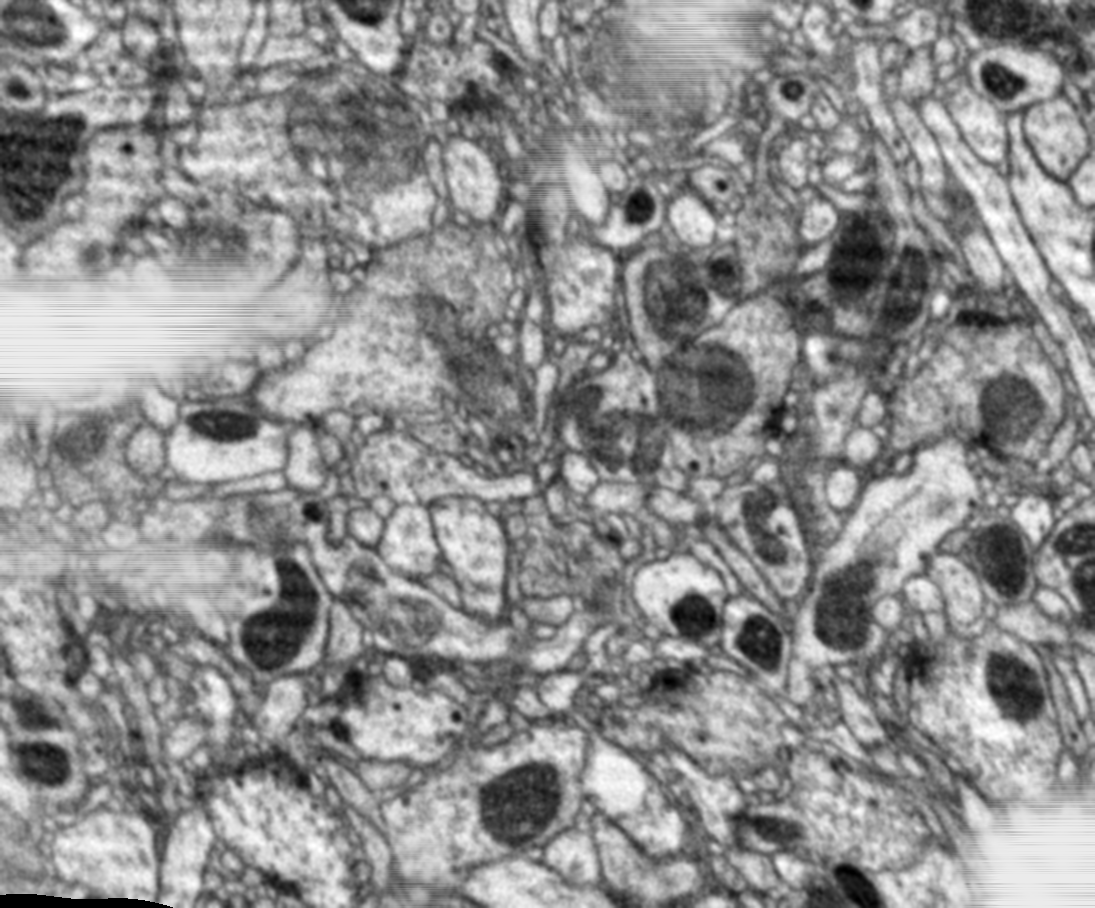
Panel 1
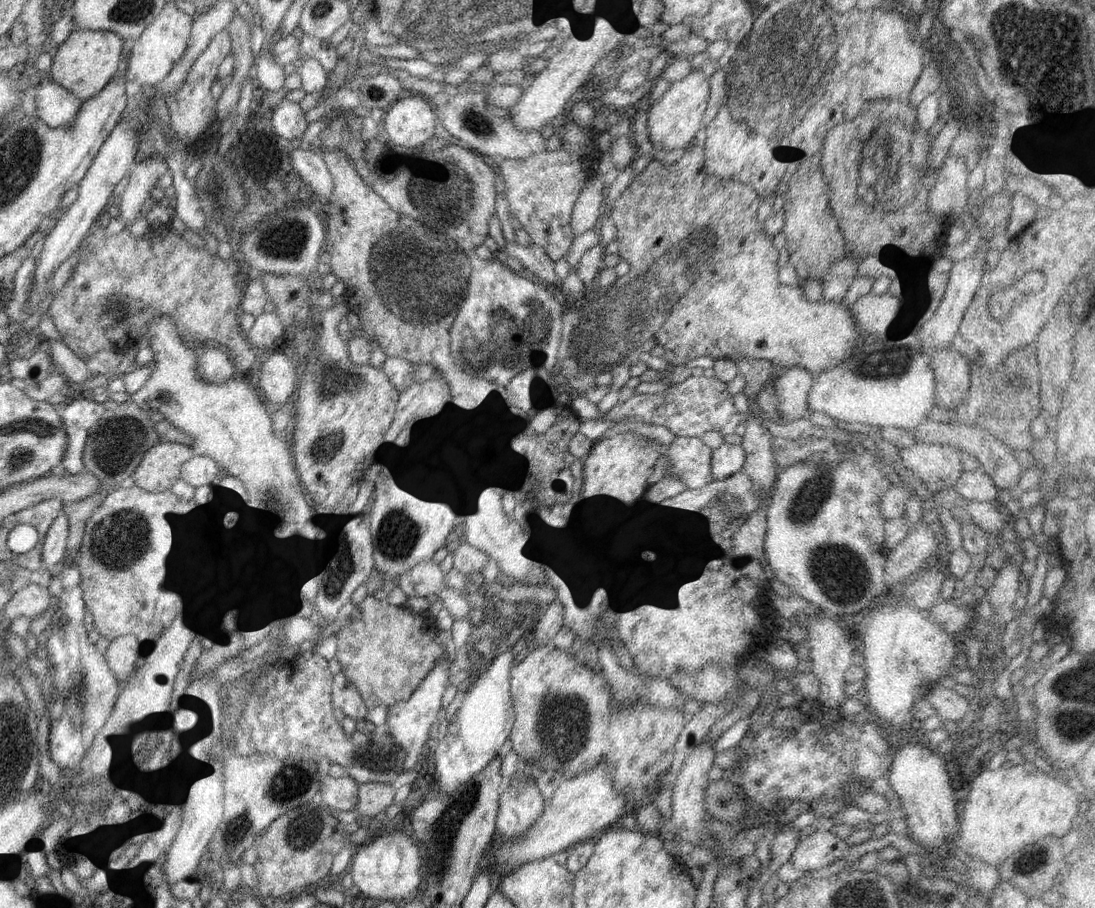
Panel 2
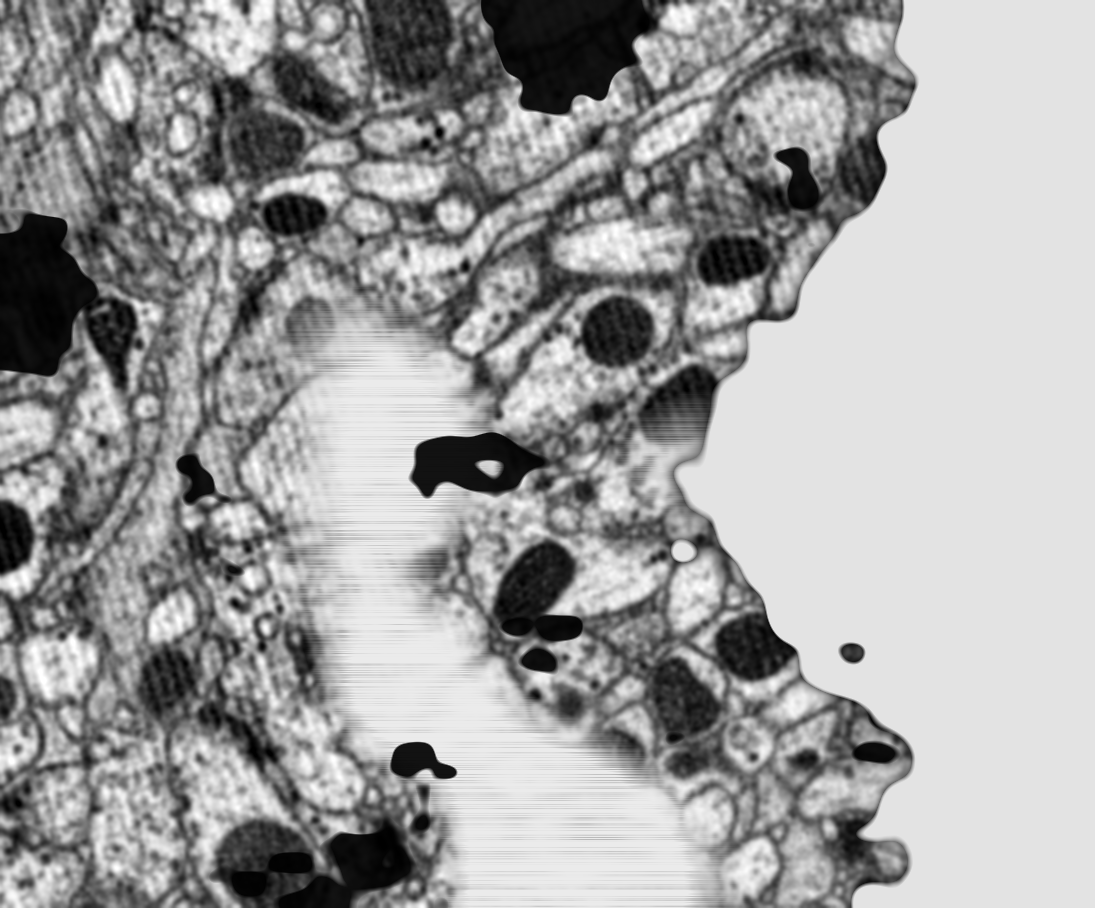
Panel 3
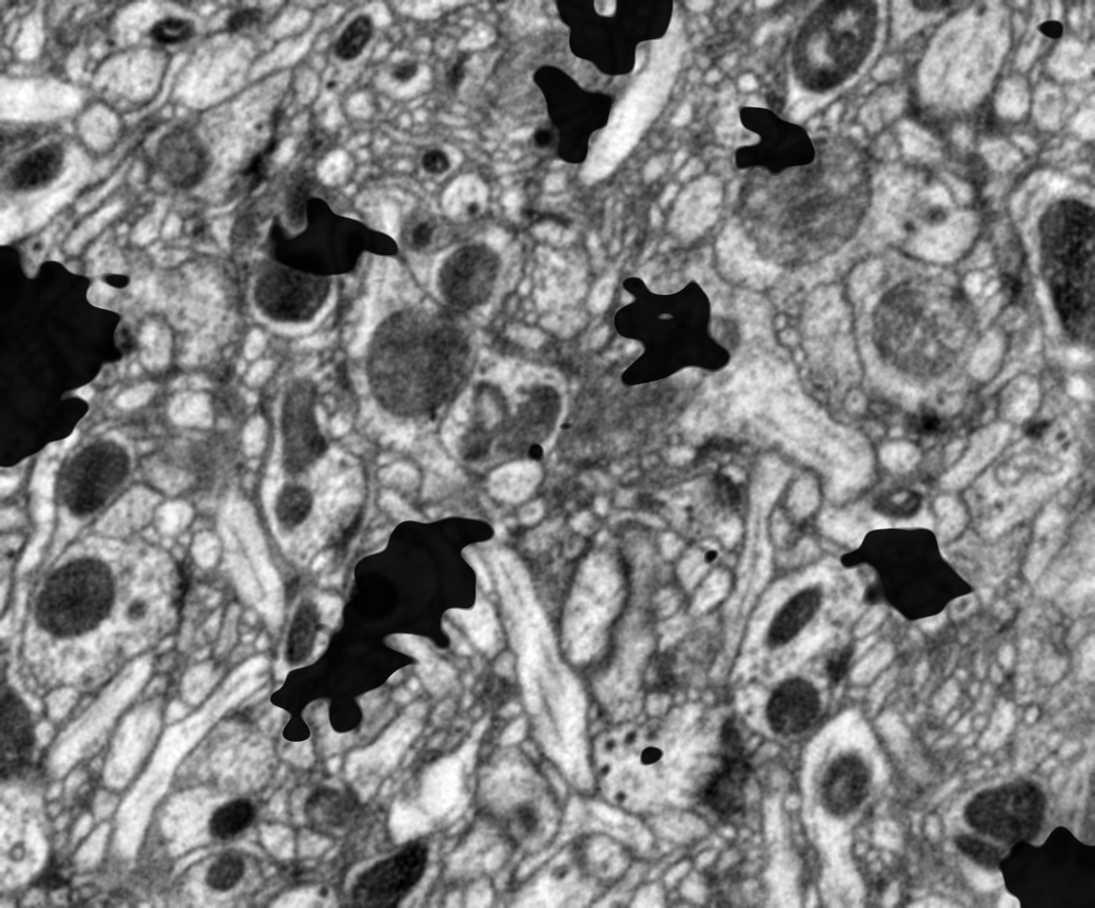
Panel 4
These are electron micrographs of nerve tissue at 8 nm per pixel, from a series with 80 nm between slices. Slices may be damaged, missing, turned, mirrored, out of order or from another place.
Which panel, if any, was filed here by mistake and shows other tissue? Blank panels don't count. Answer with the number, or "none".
3

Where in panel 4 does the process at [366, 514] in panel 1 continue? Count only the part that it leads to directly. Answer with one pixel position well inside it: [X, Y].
[712, 589]

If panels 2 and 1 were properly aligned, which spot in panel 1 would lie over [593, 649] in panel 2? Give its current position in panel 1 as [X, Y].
[486, 742]

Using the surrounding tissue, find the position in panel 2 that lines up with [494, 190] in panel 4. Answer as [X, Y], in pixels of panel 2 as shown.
[442, 110]

